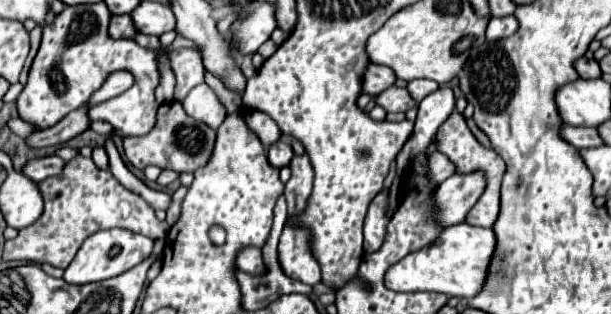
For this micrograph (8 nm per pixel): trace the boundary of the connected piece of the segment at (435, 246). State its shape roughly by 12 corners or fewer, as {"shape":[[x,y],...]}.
{"shape":[[449,226],[385,274],[395,292],[473,298],[493,230]]}

